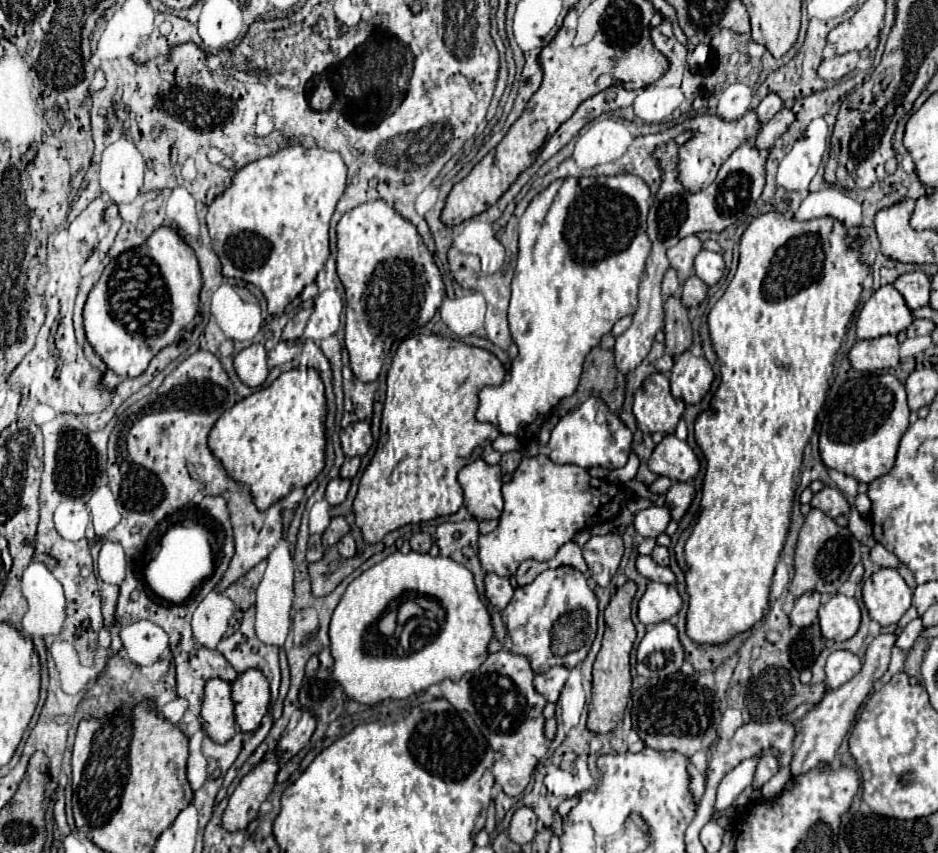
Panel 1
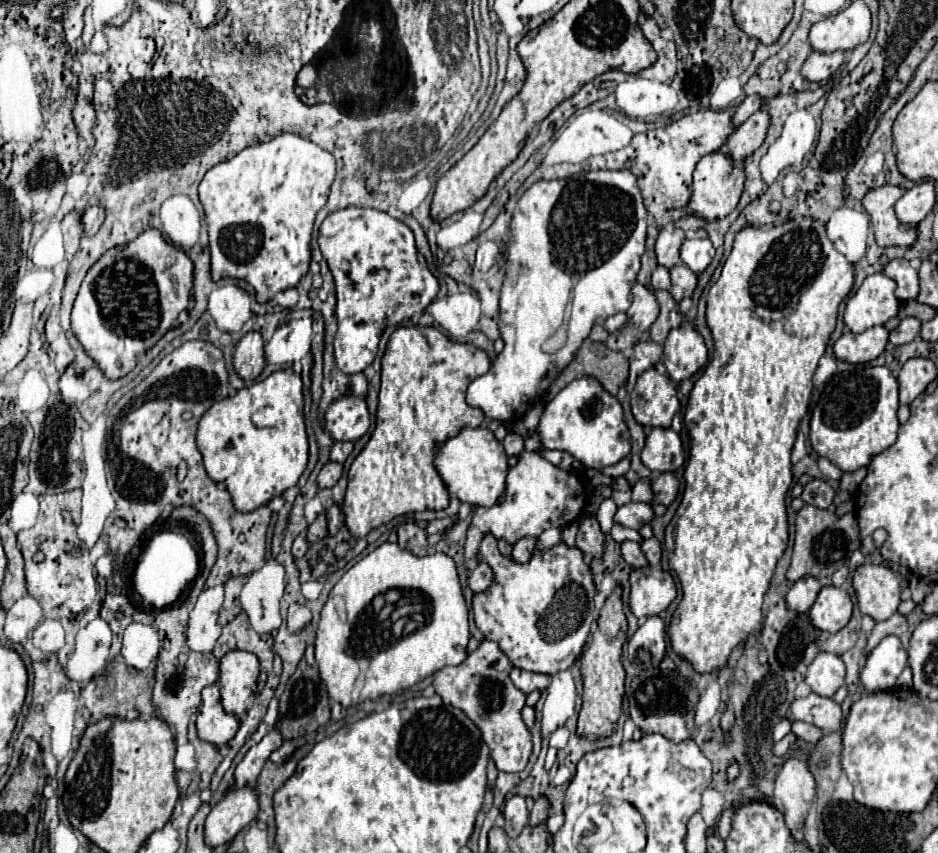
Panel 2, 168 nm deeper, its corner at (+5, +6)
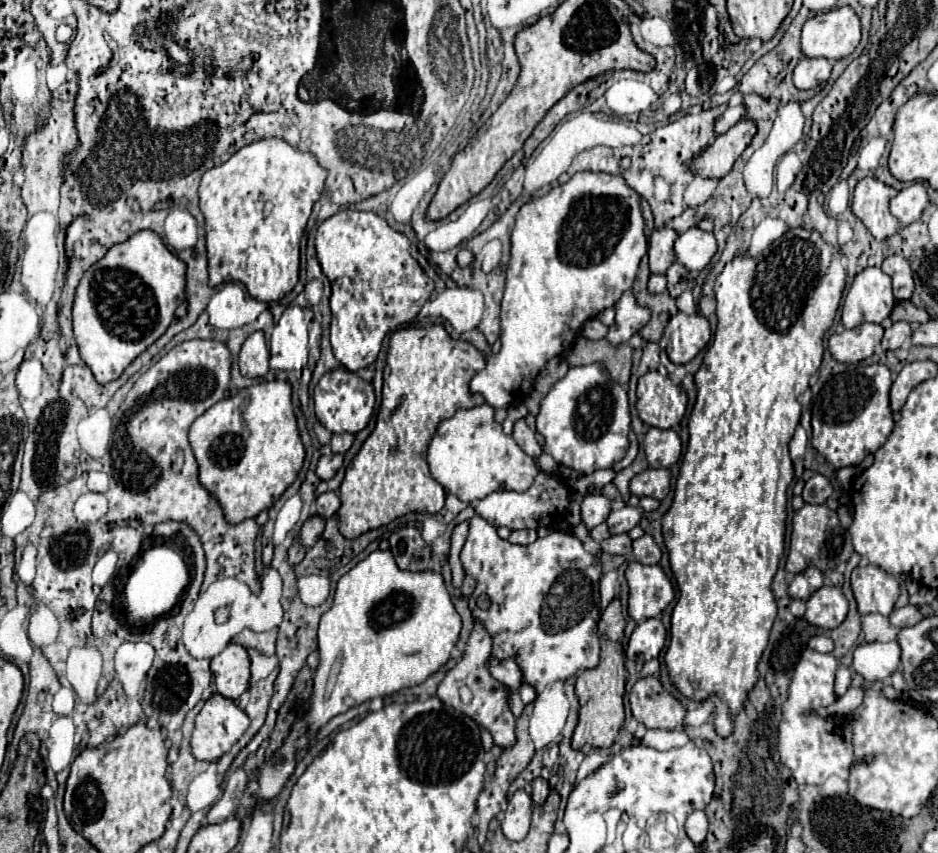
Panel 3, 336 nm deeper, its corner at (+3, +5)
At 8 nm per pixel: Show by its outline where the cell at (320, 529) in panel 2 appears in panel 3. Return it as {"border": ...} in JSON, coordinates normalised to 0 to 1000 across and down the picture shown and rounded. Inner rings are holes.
{"border":[[[330,605],[322,621],[320,621],[320,635],[324,642],[330,642],[337,638],[337,633],[343,628],[343,621],[345,621],[345,607],[341,605]]]}

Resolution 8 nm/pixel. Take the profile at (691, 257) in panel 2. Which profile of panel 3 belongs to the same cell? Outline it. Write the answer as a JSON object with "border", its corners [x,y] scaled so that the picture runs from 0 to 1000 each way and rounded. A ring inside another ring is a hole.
{"border":[[[736,267],[719,284],[719,298],[725,309],[738,319],[746,319],[763,298],[763,279],[759,272]]]}

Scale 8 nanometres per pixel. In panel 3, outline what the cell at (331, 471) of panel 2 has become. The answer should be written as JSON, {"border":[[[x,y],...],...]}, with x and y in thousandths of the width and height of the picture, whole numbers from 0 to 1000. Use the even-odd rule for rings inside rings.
{"border":[[[350,532],[350,535],[343,535],[339,539],[339,549],[337,549],[337,558],[341,563],[352,563],[360,549],[365,546],[365,532]]]}

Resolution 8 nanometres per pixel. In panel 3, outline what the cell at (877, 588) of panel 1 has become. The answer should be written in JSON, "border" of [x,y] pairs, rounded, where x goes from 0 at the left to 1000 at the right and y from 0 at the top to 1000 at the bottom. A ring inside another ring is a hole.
{"border":[[[925,661],[908,668],[908,694],[919,722],[925,717],[947,722],[957,703],[959,687],[951,673]]]}

